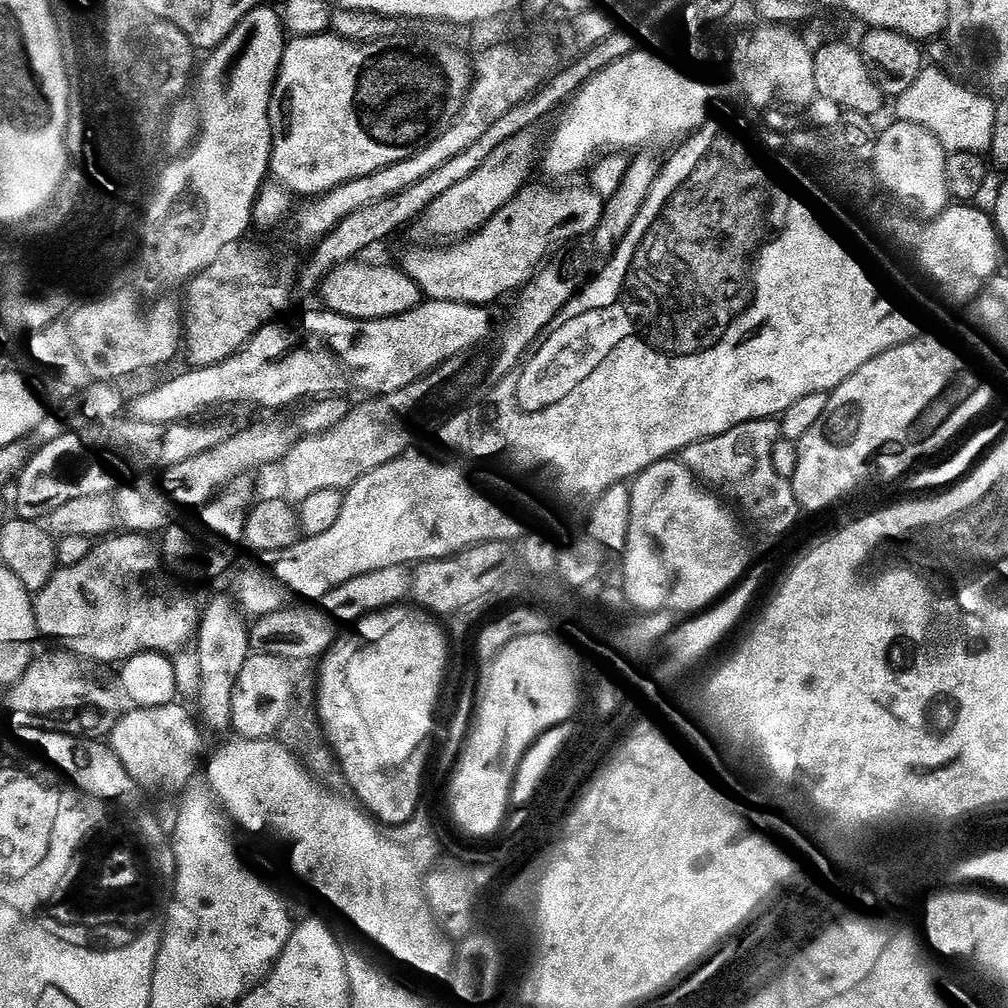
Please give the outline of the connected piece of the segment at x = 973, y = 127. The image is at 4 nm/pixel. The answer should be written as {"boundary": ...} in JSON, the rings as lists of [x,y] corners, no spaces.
{"boundary":[[[925,65],[918,78],[906,91],[897,95],[896,116],[899,120],[926,126],[942,142],[950,154],[970,153],[983,155],[992,149],[996,104],[952,80],[942,69]]]}

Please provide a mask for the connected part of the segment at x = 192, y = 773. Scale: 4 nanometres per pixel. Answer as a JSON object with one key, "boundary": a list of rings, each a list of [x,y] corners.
{"boundary":[[[175,702],[154,709],[136,708],[132,712],[125,711],[116,724],[116,729],[110,734],[112,751],[134,783],[148,792],[183,793],[197,775],[201,763],[202,728],[197,717],[193,713],[192,717],[181,704],[184,705]]]}

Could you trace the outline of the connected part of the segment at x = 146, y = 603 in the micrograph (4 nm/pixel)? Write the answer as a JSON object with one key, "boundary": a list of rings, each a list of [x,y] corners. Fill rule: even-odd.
{"boundary":[[[113,534],[107,538],[101,539],[95,545],[93,552],[88,558],[83,558],[82,562],[77,565],[61,567],[56,572],[52,581],[42,589],[34,600],[34,611],[36,614],[36,627],[41,633],[43,631],[52,640],[61,640],[61,645],[67,646],[75,655],[83,658],[85,661],[93,662],[97,660],[100,664],[116,664],[128,661],[132,656],[142,654],[143,652],[161,652],[165,654],[177,654],[185,651],[196,640],[198,636],[198,627],[200,624],[200,616],[198,613],[198,604],[191,600],[182,589],[176,588],[177,581],[166,571],[165,561],[162,559],[161,549],[158,547],[155,539],[149,538],[144,534]]]}

